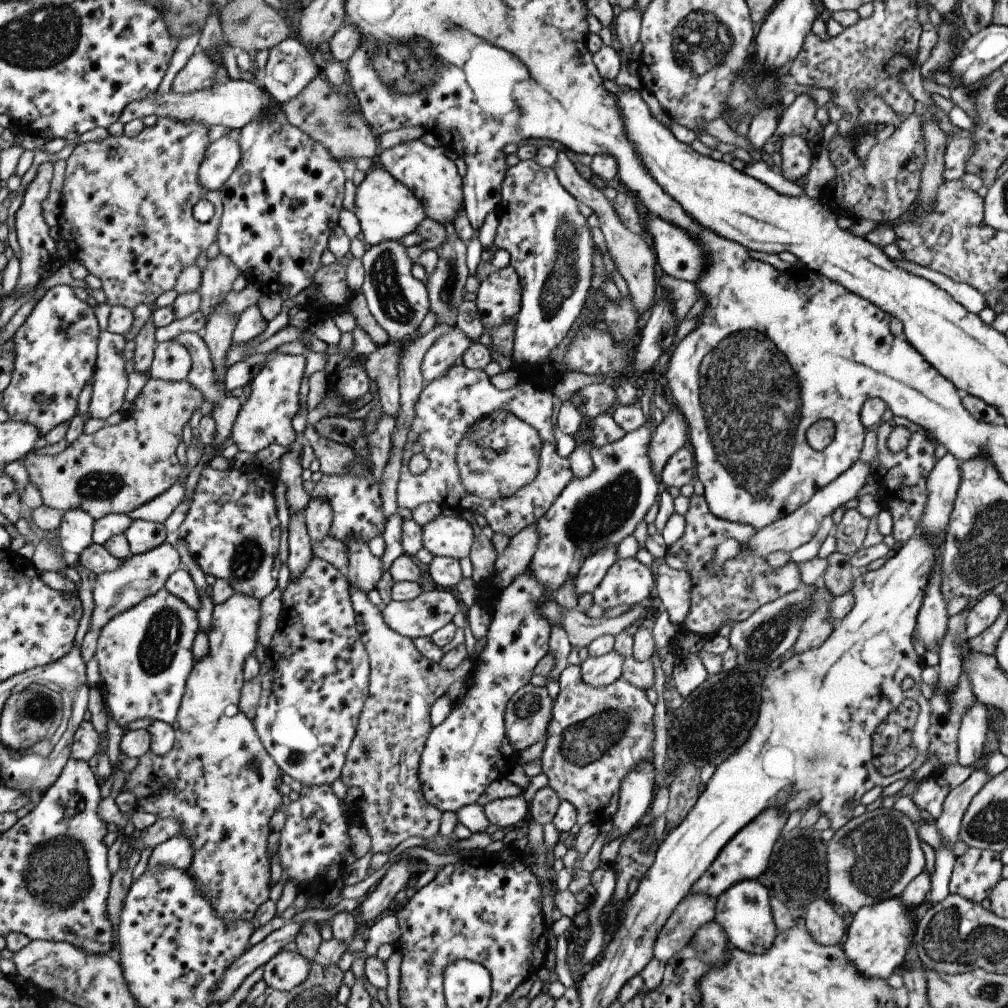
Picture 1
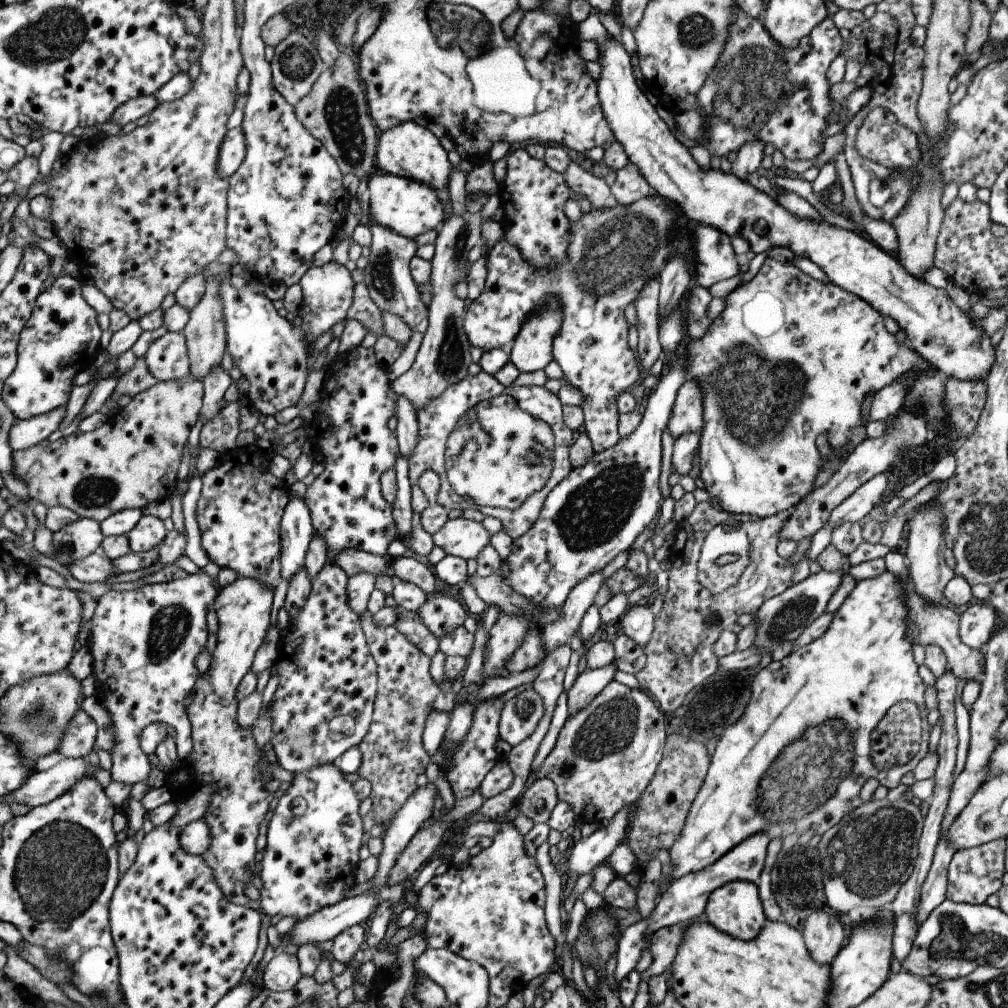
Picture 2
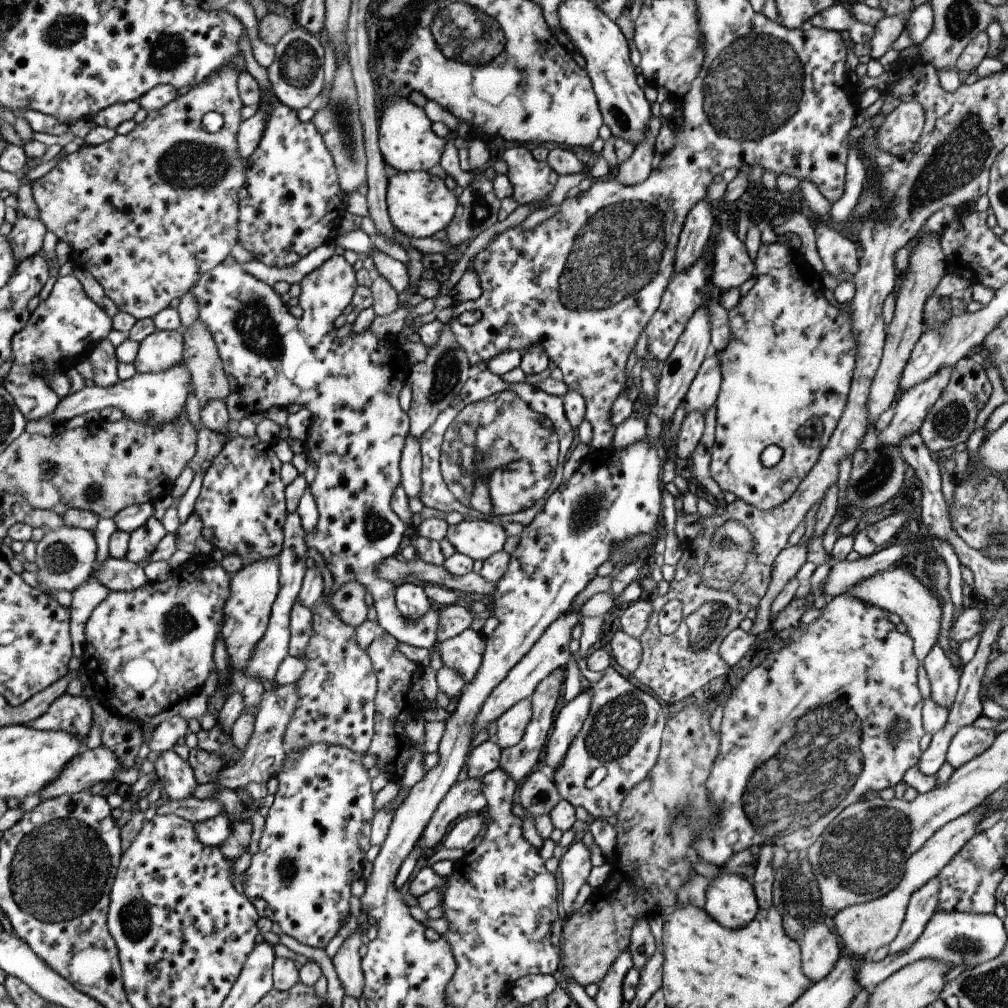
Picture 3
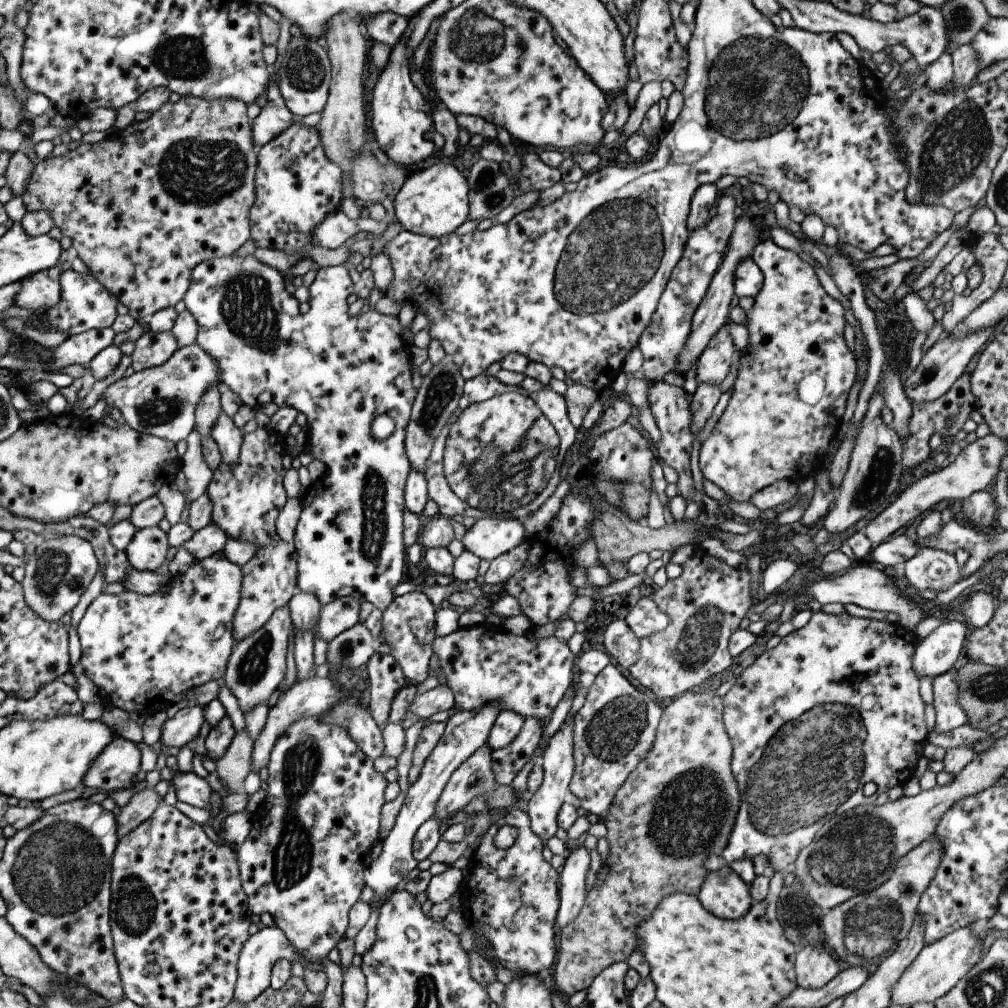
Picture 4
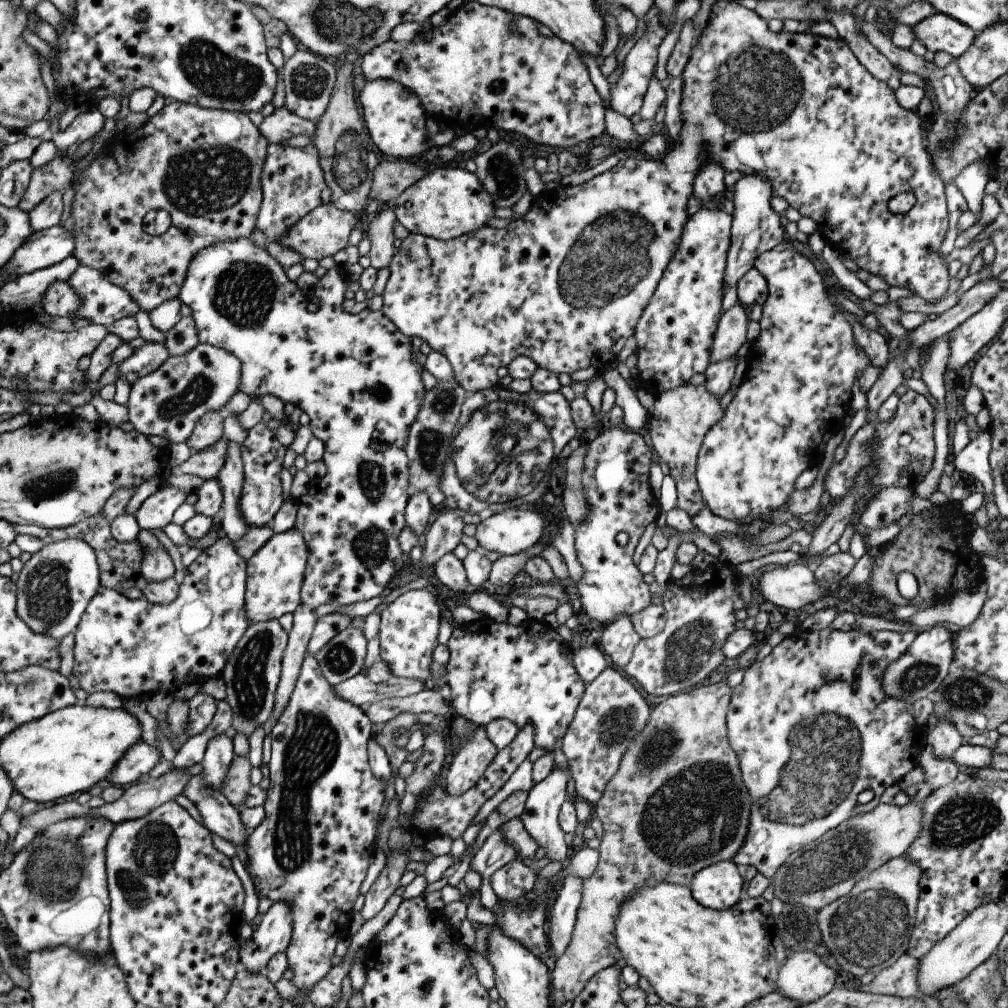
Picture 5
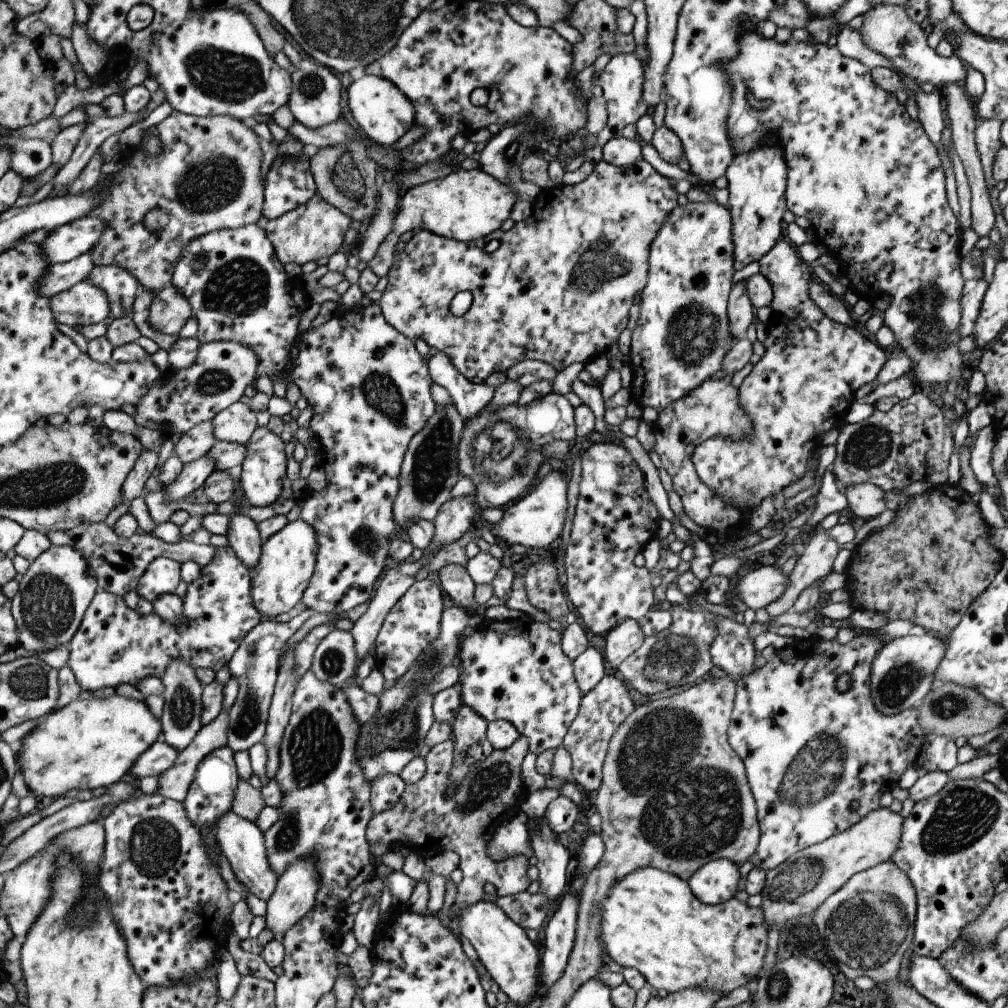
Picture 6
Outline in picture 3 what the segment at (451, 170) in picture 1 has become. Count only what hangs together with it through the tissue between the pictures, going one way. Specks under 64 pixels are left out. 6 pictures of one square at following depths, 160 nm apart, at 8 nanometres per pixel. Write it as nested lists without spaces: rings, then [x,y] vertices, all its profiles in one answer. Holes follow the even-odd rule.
[[[391,92],[388,95],[383,96],[385,102],[382,103],[382,107],[378,114],[378,148],[383,156],[383,161],[391,168],[399,172],[428,172],[433,166],[439,163],[441,159],[441,152],[443,152],[443,146],[447,142],[447,137],[438,138],[431,131],[432,123],[429,118],[425,116],[423,109],[418,106],[414,106],[409,102],[407,97],[401,97],[398,94]]]

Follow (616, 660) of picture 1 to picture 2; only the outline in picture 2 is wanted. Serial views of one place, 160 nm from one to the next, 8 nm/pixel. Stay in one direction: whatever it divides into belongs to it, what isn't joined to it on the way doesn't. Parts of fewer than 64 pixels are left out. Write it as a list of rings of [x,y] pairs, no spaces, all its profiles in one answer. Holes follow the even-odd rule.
[[[613,663],[589,670],[586,668],[578,674],[575,682],[567,692],[566,712],[567,717],[579,710],[587,709],[589,702],[601,692],[612,679],[614,679],[616,667]]]

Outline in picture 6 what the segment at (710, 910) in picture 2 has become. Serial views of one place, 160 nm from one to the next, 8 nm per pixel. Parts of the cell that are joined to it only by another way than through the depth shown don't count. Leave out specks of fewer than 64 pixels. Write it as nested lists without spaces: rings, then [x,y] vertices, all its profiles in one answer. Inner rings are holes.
[[[717,859],[700,866],[686,881],[691,894],[706,905],[716,905],[733,897],[739,873],[727,859]]]

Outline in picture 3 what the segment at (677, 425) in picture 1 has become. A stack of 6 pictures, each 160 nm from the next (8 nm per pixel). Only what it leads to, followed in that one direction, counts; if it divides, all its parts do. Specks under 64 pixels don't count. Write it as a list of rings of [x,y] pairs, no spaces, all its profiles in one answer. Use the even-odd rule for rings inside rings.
[[[717,352],[708,354],[701,362],[697,373],[684,397],[683,410],[689,412],[705,413],[716,402],[721,386],[721,370]]]

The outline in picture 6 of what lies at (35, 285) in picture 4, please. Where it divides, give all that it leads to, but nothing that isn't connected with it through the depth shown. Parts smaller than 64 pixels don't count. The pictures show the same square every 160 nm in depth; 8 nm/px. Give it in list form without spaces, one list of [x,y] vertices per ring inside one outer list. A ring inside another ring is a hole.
[[[79,281],[54,294],[48,303],[55,322],[67,324],[72,328],[77,325],[103,323],[109,314],[106,296],[85,281]]]

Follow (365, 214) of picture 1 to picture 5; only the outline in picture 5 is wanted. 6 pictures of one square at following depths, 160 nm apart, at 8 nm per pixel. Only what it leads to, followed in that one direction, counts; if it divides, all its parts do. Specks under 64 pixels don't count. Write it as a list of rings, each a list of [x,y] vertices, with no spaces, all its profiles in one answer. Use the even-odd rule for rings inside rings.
[[[449,166],[437,168],[424,175],[405,188],[390,205],[395,219],[408,233],[421,234],[441,241],[476,232],[495,211],[495,204],[484,192],[474,173]]]

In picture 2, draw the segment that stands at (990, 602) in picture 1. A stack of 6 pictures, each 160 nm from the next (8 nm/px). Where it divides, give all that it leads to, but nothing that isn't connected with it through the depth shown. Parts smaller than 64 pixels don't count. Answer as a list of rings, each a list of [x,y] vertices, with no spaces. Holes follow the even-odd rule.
[[[971,604],[967,606],[967,610],[958,616],[960,641],[967,648],[979,650],[981,654],[984,654],[984,647],[993,634],[996,622],[996,612],[990,605]]]

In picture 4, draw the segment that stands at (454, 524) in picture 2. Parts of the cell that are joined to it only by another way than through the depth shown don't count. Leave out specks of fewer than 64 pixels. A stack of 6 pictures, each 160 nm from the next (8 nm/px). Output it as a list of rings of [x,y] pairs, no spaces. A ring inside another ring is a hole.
[[[481,518],[465,530],[461,545],[480,560],[490,562],[523,542],[525,528],[517,519]]]

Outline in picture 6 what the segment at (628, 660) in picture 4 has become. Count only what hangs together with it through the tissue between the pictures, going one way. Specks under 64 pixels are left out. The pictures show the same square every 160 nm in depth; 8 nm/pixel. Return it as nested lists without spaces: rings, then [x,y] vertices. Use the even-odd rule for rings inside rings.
[[[625,619],[606,632],[603,658],[609,668],[617,668],[632,652],[635,652],[644,639],[635,619]]]

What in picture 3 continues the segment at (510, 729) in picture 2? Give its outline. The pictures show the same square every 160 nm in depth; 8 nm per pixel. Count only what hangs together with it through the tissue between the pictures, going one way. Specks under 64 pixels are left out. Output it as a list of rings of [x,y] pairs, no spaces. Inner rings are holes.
[[[530,698],[519,700],[517,704],[513,704],[511,708],[505,710],[495,720],[495,746],[500,749],[515,746],[521,739],[530,717]]]

